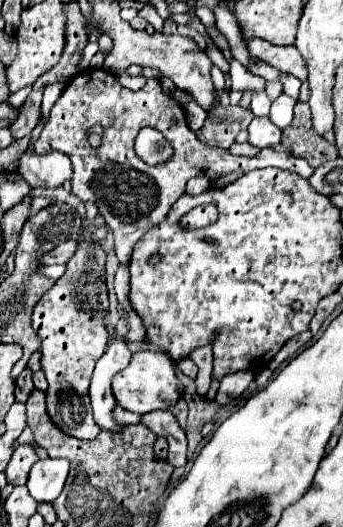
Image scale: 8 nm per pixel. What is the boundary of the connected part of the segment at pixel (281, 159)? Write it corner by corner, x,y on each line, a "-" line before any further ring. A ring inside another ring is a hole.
89,69
85,73
77,73
67,87
63,89
61,97
55,101
53,109
51,109
51,117
49,123
45,125
39,141
35,143
35,153
43,155
43,153
51,153
51,151
61,151
65,153
71,163
73,163
73,193
83,201
93,201
99,209
99,213
103,215
107,227
113,231
115,237
115,251
121,263
129,263
131,261
131,253
135,243
155,225
159,225
171,205
185,193
185,183
191,177
207,177
209,181
219,179
223,175
229,175
233,171
251,171
251,169
261,169
261,167
277,167
277,169
285,169
291,173
301,175
303,179
309,179
313,173
313,167
309,167
307,161
301,161
297,157
293,157
287,151
275,151
275,149
261,149
255,157
235,157
231,155
227,149
221,147
211,147
205,145
203,141
199,141
199,137
189,129
187,121
185,121
185,109
169,95
161,93
159,81
157,79
147,79
147,85
139,91
131,91
127,87
123,87
111,73
103,71
103,69
-
93,125
103,125
103,145
101,147
91,147
87,141
87,133
-
77,127
87,127
87,131
79,131
-
143,127
153,127
159,133
165,135
165,139
171,143
173,147
173,155
171,159
167,159
161,165
149,167
143,159
135,155
134,141
139,133
139,129

